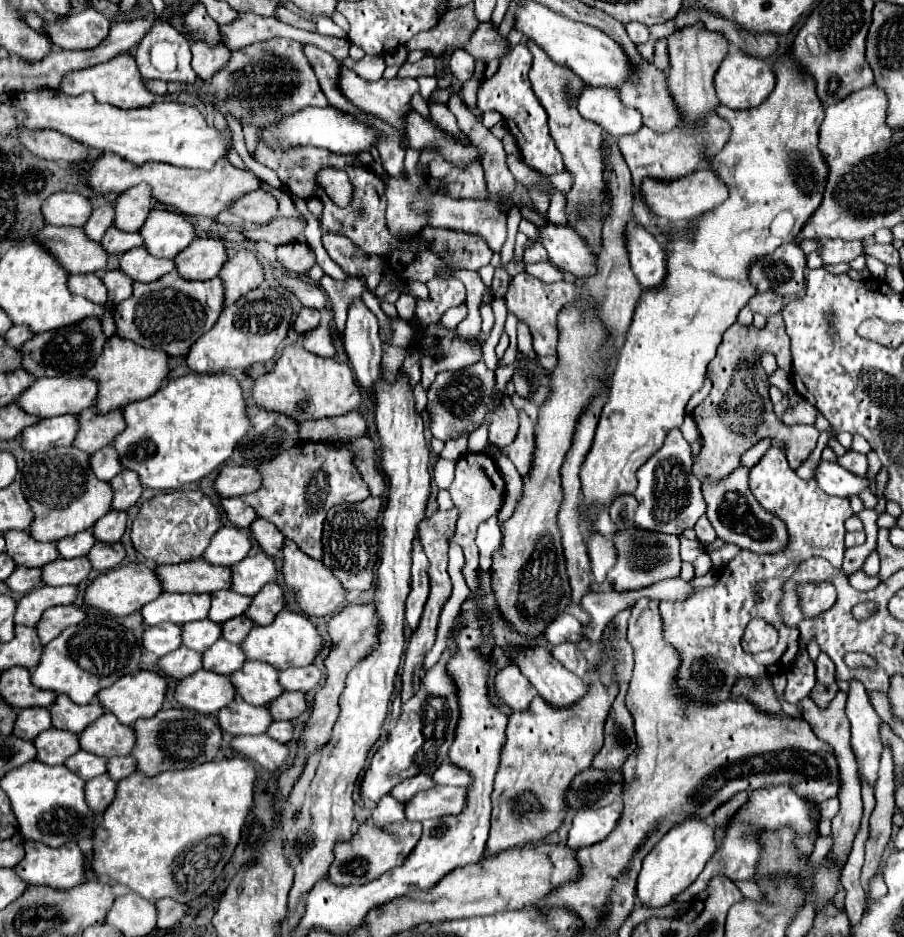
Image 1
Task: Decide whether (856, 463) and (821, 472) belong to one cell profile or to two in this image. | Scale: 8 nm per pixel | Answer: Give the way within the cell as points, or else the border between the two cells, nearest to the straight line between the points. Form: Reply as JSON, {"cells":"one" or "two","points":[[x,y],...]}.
{"cells":"two","points":[[837,461],[837,463],[840,466],[842,466],[842,468],[849,470],[850,472],[852,472],[852,474],[865,477]]}

